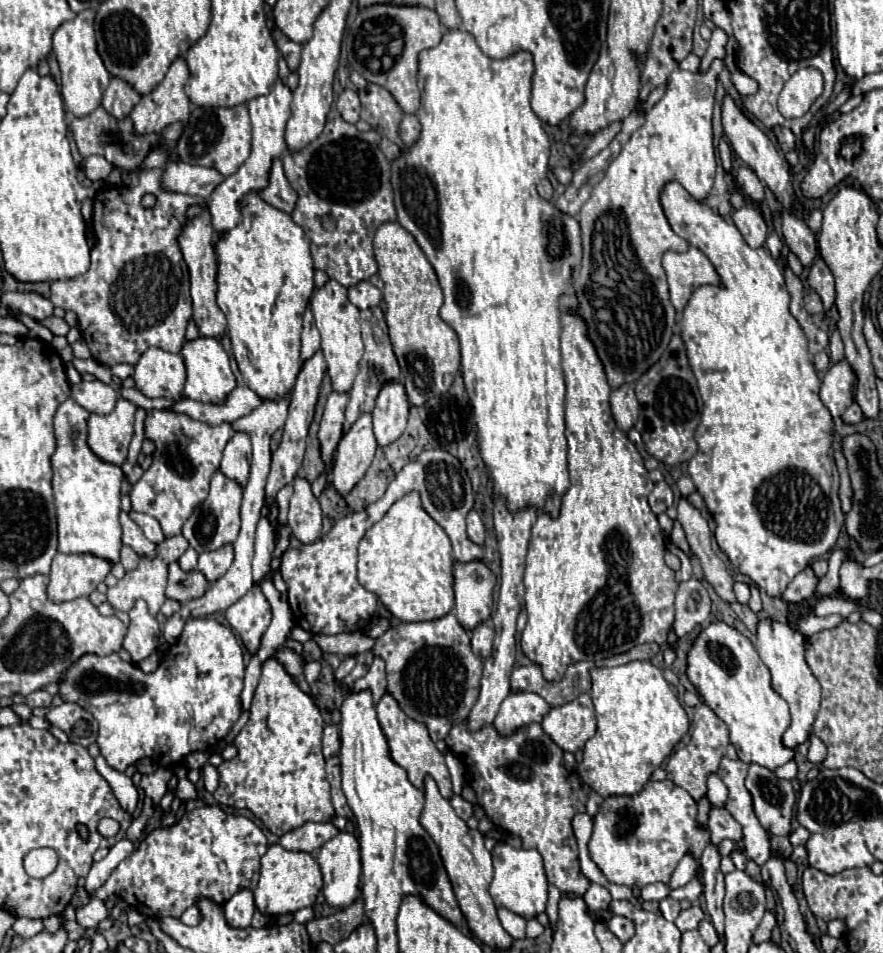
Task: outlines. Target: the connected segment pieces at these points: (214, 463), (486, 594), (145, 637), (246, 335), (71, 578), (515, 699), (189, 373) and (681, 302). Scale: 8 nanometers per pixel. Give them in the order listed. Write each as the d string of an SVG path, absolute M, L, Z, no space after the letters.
M148 409L144 435L156 445L156 451L152 453L150 469L130 491L132 509L156 517L164 535L170 537L182 531L194 507L206 499L210 477L220 467L222 449L234 435L234 429L230 423L208 425L170 409Z
M454 561L454 615L464 629L474 629L492 611L496 575L486 561Z
M138 599L136 605L128 611L128 615L130 615L130 625L122 647L132 655L132 661L138 663L158 647L160 627L156 617L150 615L144 599Z
M246 193L244 199L240 203L240 209L242 209L242 215L244 215L244 221L240 225L236 225L234 229L230 231L224 231L218 235L218 241L214 245L214 251L216 251L216 257L218 257L218 275L216 275L216 283L218 283L218 291L216 291L216 299L218 299L218 307L220 311L226 315L227 319L227 335L230 335L230 341L232 341L232 353L234 353L234 359L238 363L238 369L242 373L242 377L248 381L246 385L258 393L260 397L264 399L278 399L282 397L284 393L288 393L296 381L296 375L300 371L300 333L302 333L302 315L308 307L308 301L310 301L310 295L314 291L314 265L312 265L312 257L310 257L310 239L304 235L304 231L292 221L292 217L272 205L268 205L262 197L258 197L258 193Z
M56 553L52 561L52 573L48 583L48 597L52 601L72 601L76 597L88 597L98 583L110 573L112 563L108 559L90 555L90 553Z
M512 691L500 705L494 725L500 733L512 733L514 729L526 727L528 723L540 723L550 705L536 693Z
M198 337L194 341L184 341L184 347L182 347L180 355L184 357L184 365L186 365L184 395L188 399L202 401L202 403L218 403L218 401L224 401L226 395L236 387L236 377L232 375L228 355L222 349L218 339Z
M688 247L688 251L684 253L666 251L662 257L662 267L668 275L670 301L678 313L686 307L696 287L708 285L708 283L712 285L720 283L718 273L714 273L712 263L696 247Z

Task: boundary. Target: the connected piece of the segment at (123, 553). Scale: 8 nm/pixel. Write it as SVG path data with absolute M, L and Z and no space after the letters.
M124 545L124 547L120 549L120 563L124 565L124 569L126 569L126 571L130 571L130 569L134 569L134 567L136 567L138 557L140 557L140 555L138 555L134 549L130 549L128 545Z

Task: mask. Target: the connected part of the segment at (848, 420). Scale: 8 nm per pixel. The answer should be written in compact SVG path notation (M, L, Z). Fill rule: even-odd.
M856 401L842 413L842 421L846 425L858 425L862 419L864 419L864 415L862 415L862 411L860 411L860 407L858 407Z

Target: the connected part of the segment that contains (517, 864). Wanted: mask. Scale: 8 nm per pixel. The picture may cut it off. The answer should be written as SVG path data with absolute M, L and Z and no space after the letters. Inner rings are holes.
M500 841L492 849L494 879L490 883L490 895L498 907L506 907L526 919L542 913L548 899L548 881L544 875L542 855L536 849L514 849L512 845Z

